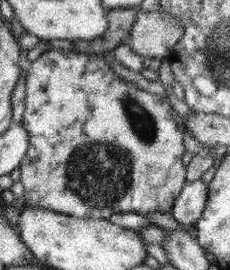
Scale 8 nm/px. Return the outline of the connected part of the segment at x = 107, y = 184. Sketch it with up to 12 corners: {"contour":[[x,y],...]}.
{"contour":[[103,54],[30,62],[22,201],[171,213],[184,119]]}

